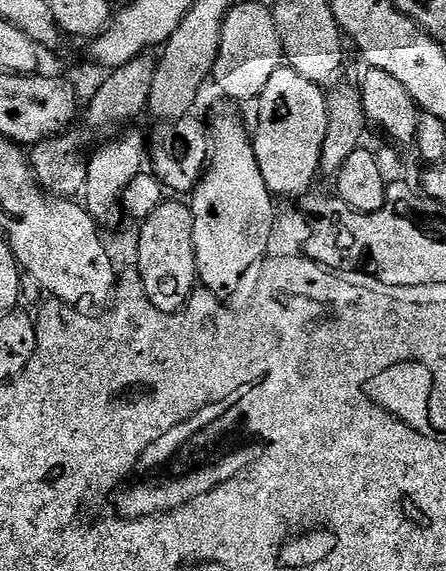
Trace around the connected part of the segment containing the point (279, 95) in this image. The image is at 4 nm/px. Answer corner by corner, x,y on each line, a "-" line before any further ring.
283,66
276,70
276,74
272,74
272,78
268,78
268,86
264,86
264,90
258,95
256,101
258,107
258,129
253,129
252,143
254,146
254,153
256,154
256,162
260,166
260,174
264,174
264,182
268,186
268,190
275,197
281,196
295,196
301,198
307,195
307,192
314,184
314,179
319,179
320,169
318,163
320,162
320,150
324,146
324,134
328,131
328,110
326,109
326,92
323,91
319,85
308,82
308,78
301,77
296,74
296,70
292,70
289,66

